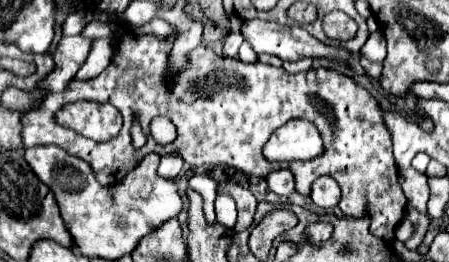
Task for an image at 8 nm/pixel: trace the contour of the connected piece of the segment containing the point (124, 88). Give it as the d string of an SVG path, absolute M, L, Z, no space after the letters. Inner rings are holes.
M124 30L124 34L118 40L118 48L114 52L114 58L112 58L110 66L100 76L96 76L92 80L74 78L64 89L64 92L48 94L42 100L38 110L32 110L22 118L24 148L42 146L42 144L56 144L56 146L64 148L66 152L86 160L92 166L100 184L104 184L104 186L112 186L112 184L118 184L120 180L124 180L124 176L136 166L136 158L140 160L148 152L164 154L164 152L172 152L172 150L178 150L182 154L184 162L188 162L188 164L212 164L212 166L214 164L226 164L226 166L234 166L234 168L242 170L244 174L246 174L246 168L248 168L248 176L260 176L260 178L264 178L272 170L290 168L294 178L296 178L296 190L298 192L300 192L300 174L330 174L342 188L340 210L346 216L362 218L366 214L366 208L368 208L370 234L378 236L386 242L394 240L394 228L398 226L398 222L404 218L404 212L406 212L406 196L404 196L404 192L398 184L398 168L396 168L394 156L392 156L392 138L390 138L390 132L384 124L382 108L378 106L376 98L368 90L358 86L352 78L348 78L344 74L338 74L336 70L316 68L316 70L308 70L308 72L300 72L300 74L288 74L284 68L276 68L276 66L270 66L270 64L262 64L262 62L240 64L240 60L236 60L236 58L216 56L212 50L204 48L204 44L200 44L200 48L196 48L196 52L190 54L188 68L176 78L176 84L172 88L166 88L162 84L162 78L164 78L162 72L166 70L170 48L172 48L172 40L162 40L160 42L154 36L136 36L128 30ZM312 96L320 98L332 108L334 124L326 116L320 114L312 103ZM78 100L112 102L122 112L122 118L124 118L124 126L122 126L120 134L110 142L94 142L94 140L82 138L80 134L76 134L68 128L60 128L54 122L54 114L58 112L60 106L70 104L70 102L78 102ZM132 114L140 114L142 130L148 134L148 144L140 150L134 150L132 140L130 140ZM154 116L168 116L172 120L172 124L176 126L178 136L172 144L162 146L150 136L150 120ZM292 118L302 118L302 120L310 120L312 124L316 124L318 132L322 134L324 156L320 156L320 160L310 160L310 162L284 162L284 164L267 162L262 155L266 140L270 138L270 134L276 128L280 128L282 124L286 124Z

